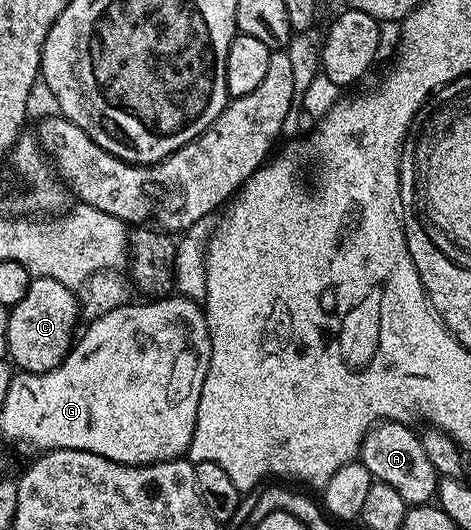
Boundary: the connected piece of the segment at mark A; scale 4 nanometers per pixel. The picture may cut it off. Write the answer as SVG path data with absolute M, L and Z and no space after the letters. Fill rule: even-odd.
M384 420L370 428L359 448L358 459L369 474L380 484L393 486L409 506L426 504L435 495L435 487L441 479L433 462L425 458L425 446L421 446L416 429L395 420Z

